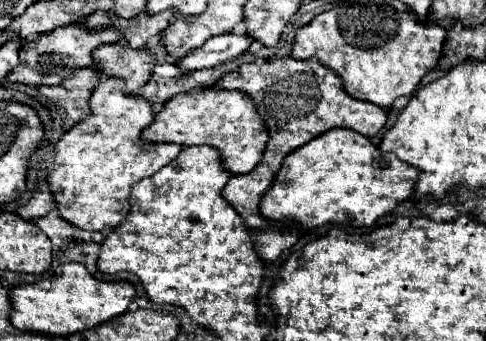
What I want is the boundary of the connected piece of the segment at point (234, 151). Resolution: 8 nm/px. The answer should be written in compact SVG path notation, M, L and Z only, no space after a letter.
M217 86L195 88L185 94L177 94L165 102L155 122L143 130L145 142L177 142L183 146L209 144L221 148L223 166L231 174L251 172L263 158L265 144L269 142L269 130L261 120L251 96L237 90L223 90Z

